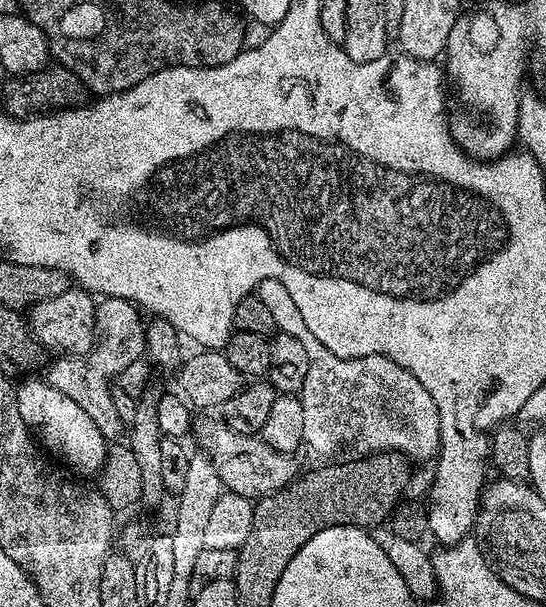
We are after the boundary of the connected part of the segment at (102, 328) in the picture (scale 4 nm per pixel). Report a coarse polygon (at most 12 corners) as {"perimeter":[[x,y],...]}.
{"perimeter":[[115,295],[94,308],[94,348],[44,379],[108,441],[123,434],[111,384],[146,350],[143,312]]}

